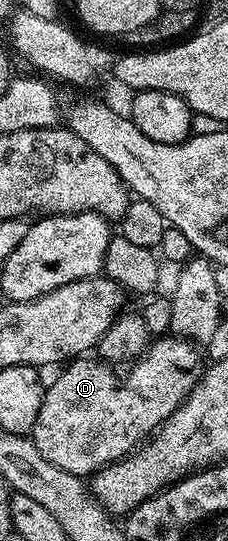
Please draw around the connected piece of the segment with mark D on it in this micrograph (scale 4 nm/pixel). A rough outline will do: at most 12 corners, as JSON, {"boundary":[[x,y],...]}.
{"boundary":[[151,340],[123,377],[74,359],[32,440],[83,479],[130,456],[184,403],[203,354]]}

